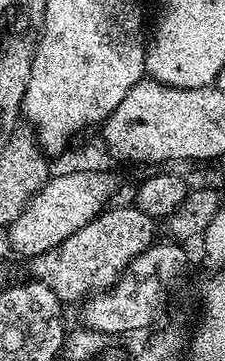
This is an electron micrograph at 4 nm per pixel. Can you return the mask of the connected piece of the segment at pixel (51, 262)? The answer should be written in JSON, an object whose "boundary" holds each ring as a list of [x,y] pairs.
{"boundary":[[[109,206],[54,249],[32,257],[32,279],[47,285],[62,302],[81,302],[95,292],[104,292],[123,275],[132,260],[154,244],[153,224],[154,217],[143,214],[136,206]]]}

